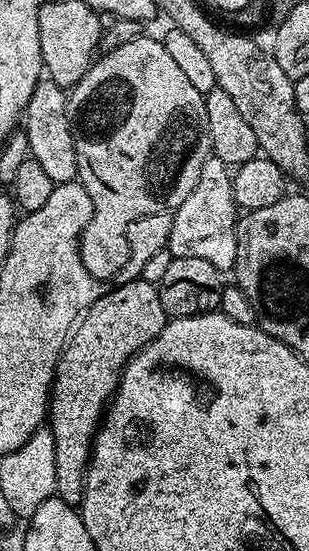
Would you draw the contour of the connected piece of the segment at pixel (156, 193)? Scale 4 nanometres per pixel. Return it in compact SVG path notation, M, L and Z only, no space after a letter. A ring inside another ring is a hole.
M140 34L137 38L133 38L133 42L125 42L125 46L117 46L117 50L103 52L92 63L85 78L81 78L81 82L77 82L74 88L70 89L67 113L71 119L71 133L77 150L77 170L79 171L77 180L87 192L90 208L83 237L79 240L79 257L90 276L111 282L118 277L125 262L129 262L131 253L131 244L127 241L129 226L133 226L133 222L137 222L137 218L145 218L149 214L173 213L192 193L201 175L201 168L204 166L205 160L212 155L211 139L209 138L209 114L205 114L205 95L197 91L189 82L189 78L185 78L185 73L173 63L173 58L169 55L169 50L165 50L162 39L154 40L147 34Z

